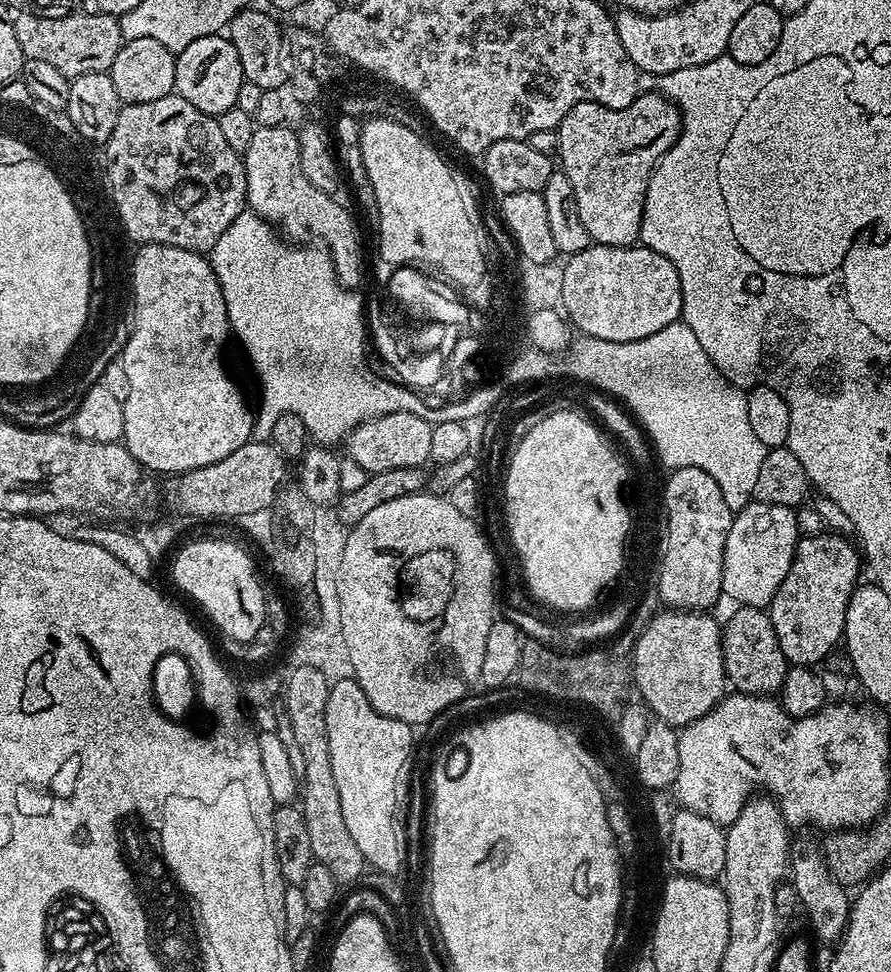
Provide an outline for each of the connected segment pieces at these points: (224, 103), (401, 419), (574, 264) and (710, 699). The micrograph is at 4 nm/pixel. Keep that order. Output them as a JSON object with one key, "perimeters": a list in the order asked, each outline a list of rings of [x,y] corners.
{"perimeters":[[[[227,35],[203,36],[194,38],[186,50],[175,53],[176,86],[175,91],[190,106],[198,106],[198,110],[207,116],[219,118],[226,110],[236,107],[238,90],[242,90],[244,71],[238,58],[238,50],[232,45]]],[[[395,412],[375,416],[372,420],[362,422],[355,430],[348,433],[346,437],[347,459],[369,474],[398,470],[398,466],[419,468],[430,461],[431,429],[432,425],[418,418],[418,414]]],[[[593,243],[586,250],[571,253],[565,260],[568,261],[562,264],[562,297],[571,327],[577,333],[606,342],[638,342],[638,338],[650,338],[650,334],[658,334],[658,330],[681,319],[682,282],[678,270],[674,270],[674,262],[662,258],[662,254],[643,246],[623,248]]],[[[660,610],[647,622],[636,638],[632,652],[631,683],[640,691],[639,699],[646,705],[649,713],[657,721],[664,721],[673,726],[683,726],[702,718],[719,700],[726,695],[726,677],[721,625],[704,610]]]]}

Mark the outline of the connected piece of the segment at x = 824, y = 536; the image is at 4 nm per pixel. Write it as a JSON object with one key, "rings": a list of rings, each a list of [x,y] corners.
{"rings":[[[825,530],[817,536],[805,536],[796,544],[796,557],[790,566],[790,574],[786,574],[782,586],[778,586],[778,594],[774,594],[770,605],[774,634],[778,634],[778,646],[782,646],[782,654],[788,659],[789,665],[819,665],[819,660],[826,659],[831,654],[832,647],[841,643],[846,622],[846,606],[861,579],[860,564],[862,568],[861,553],[857,545],[849,540],[844,536],[835,536],[831,530]]]}

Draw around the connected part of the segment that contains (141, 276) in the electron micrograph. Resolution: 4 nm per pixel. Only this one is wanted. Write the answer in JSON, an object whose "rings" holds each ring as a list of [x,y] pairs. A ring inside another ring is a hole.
{"rings":[[[141,244],[137,253],[131,254],[136,261],[136,326],[133,334],[128,334],[124,341],[124,356],[122,363],[126,370],[126,379],[130,381],[130,394],[124,402],[124,435],[122,443],[127,448],[141,468],[152,472],[168,472],[167,474],[179,474],[198,470],[202,466],[210,466],[214,462],[222,462],[229,454],[234,454],[238,446],[247,444],[253,439],[252,412],[244,401],[242,393],[236,389],[234,381],[228,377],[224,369],[224,343],[230,340],[228,315],[226,314],[226,298],[222,294],[222,286],[212,269],[211,259],[207,255],[182,250],[178,246],[166,246],[165,244]]]}

